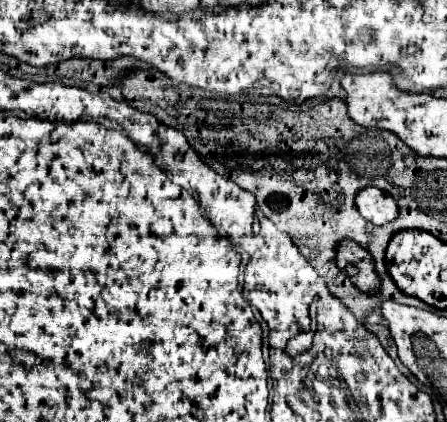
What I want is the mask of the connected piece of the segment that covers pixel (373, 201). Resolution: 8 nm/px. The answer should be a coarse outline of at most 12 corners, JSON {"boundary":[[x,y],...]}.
{"boundary":[[378,188],[356,194],[362,218],[382,226],[398,218],[396,200]]}

